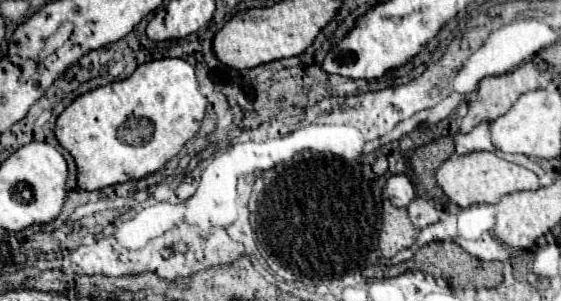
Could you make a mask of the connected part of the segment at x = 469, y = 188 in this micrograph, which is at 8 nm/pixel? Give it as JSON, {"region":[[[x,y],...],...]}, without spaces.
{"region":[[[472,152],[466,156],[452,154],[436,172],[436,180],[444,194],[458,204],[460,208],[468,208],[472,204],[496,204],[502,196],[510,192],[520,192],[520,190],[538,190],[540,182],[538,176],[522,168],[518,164],[506,162],[498,158],[494,152]]]}

